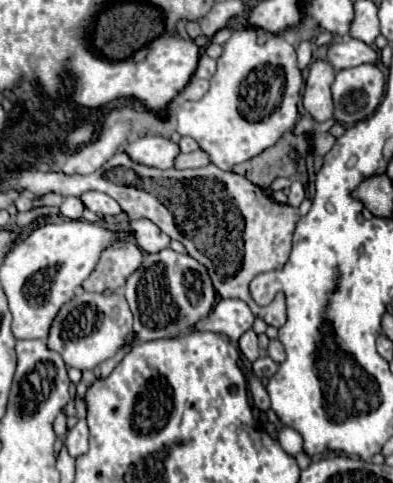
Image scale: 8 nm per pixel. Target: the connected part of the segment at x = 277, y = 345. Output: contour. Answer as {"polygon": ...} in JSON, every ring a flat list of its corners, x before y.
{"polygon":[[269,340,269,346,267,346,267,354,271,360,275,360,277,364,281,360,285,360,285,350,281,348,281,342,279,340]]}

